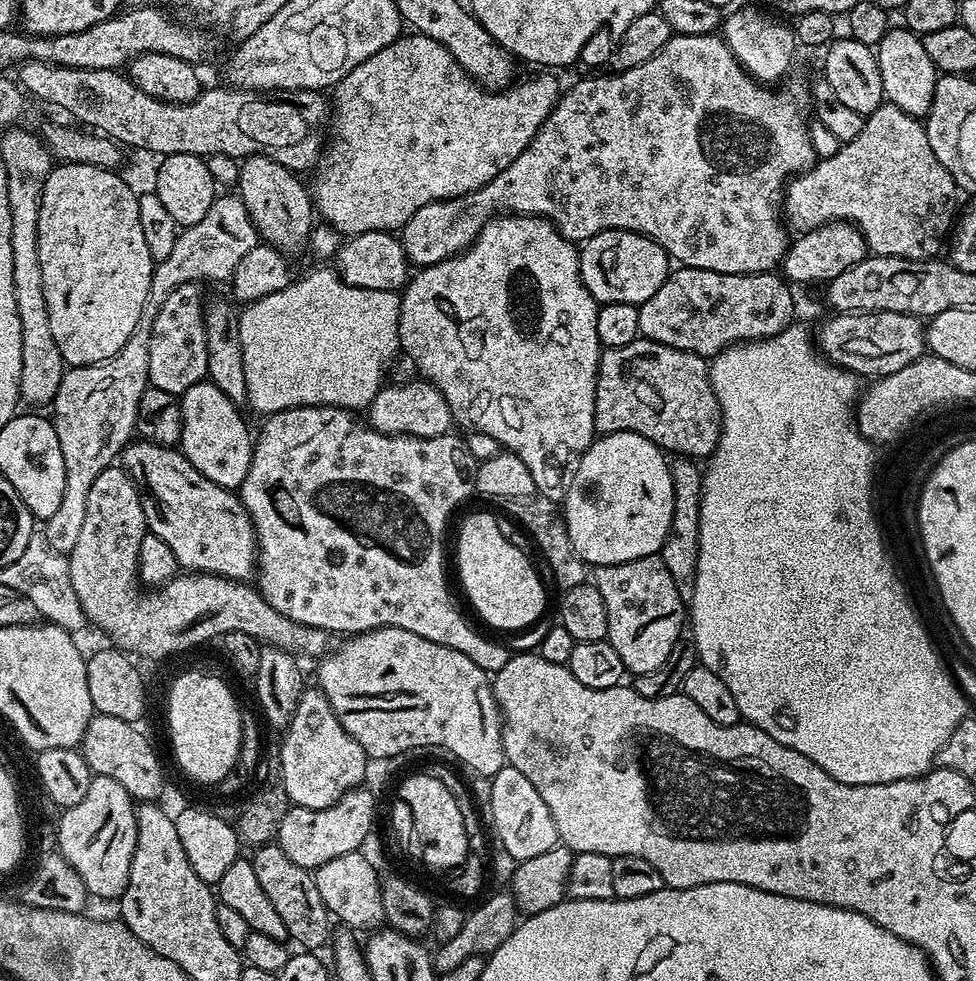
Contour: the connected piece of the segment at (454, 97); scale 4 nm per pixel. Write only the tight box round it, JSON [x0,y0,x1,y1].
[314,35,562,238]

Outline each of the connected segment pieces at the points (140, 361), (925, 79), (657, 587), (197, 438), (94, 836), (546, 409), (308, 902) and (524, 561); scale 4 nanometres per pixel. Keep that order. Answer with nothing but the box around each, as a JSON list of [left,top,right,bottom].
[[42,195,257,556],[874,26,937,117],[594,555,686,676],[179,382,254,490],[56,775,136,901],[398,214,602,502],[250,843,330,950],[456,512,544,632]]

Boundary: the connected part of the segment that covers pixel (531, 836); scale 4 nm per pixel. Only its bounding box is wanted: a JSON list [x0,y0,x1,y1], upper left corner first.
[490,766,558,862]

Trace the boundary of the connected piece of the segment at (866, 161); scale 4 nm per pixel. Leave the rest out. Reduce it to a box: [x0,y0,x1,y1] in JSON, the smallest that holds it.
[782,126,958,259]

